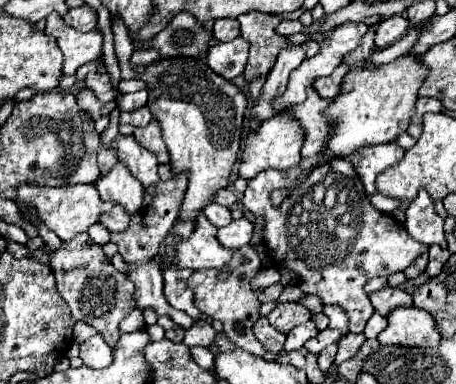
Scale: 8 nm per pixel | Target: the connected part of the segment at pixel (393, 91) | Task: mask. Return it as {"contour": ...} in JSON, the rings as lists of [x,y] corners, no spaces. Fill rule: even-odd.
{"contour":[[[409,52],[383,66],[351,70],[343,80],[341,94],[327,108],[327,116],[333,118],[333,130],[321,158],[329,160],[335,156],[347,156],[363,146],[393,142],[407,130],[413,118],[417,90],[425,82],[427,72],[429,70],[423,66],[421,58],[409,58]]]}

